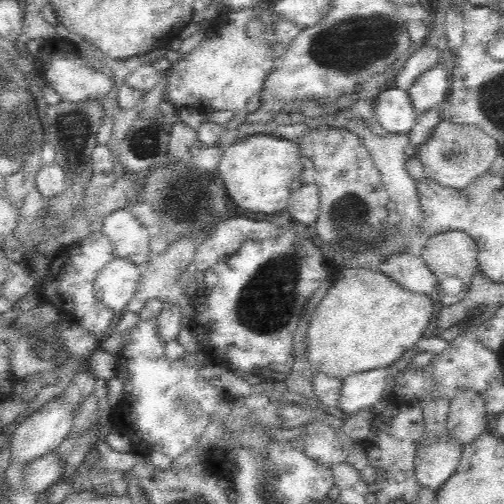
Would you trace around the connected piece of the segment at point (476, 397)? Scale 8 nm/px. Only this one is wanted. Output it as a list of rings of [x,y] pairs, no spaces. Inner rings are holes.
[[[458,390],[450,400],[447,432],[461,446],[466,446],[486,431],[485,397],[474,390]]]

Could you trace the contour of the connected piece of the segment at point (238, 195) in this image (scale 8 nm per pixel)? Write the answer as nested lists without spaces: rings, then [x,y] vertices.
[[[254,134],[228,145],[220,160],[217,171],[226,184],[230,201],[238,208],[252,212],[285,212],[293,189],[299,184],[301,154],[295,140]]]

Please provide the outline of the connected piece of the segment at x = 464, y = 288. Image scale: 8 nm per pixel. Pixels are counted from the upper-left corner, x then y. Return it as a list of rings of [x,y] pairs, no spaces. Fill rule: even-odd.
[[[447,230],[429,236],[420,255],[427,267],[436,275],[438,288],[435,296],[444,307],[466,298],[472,278],[479,270],[478,245],[468,233],[461,230]]]

